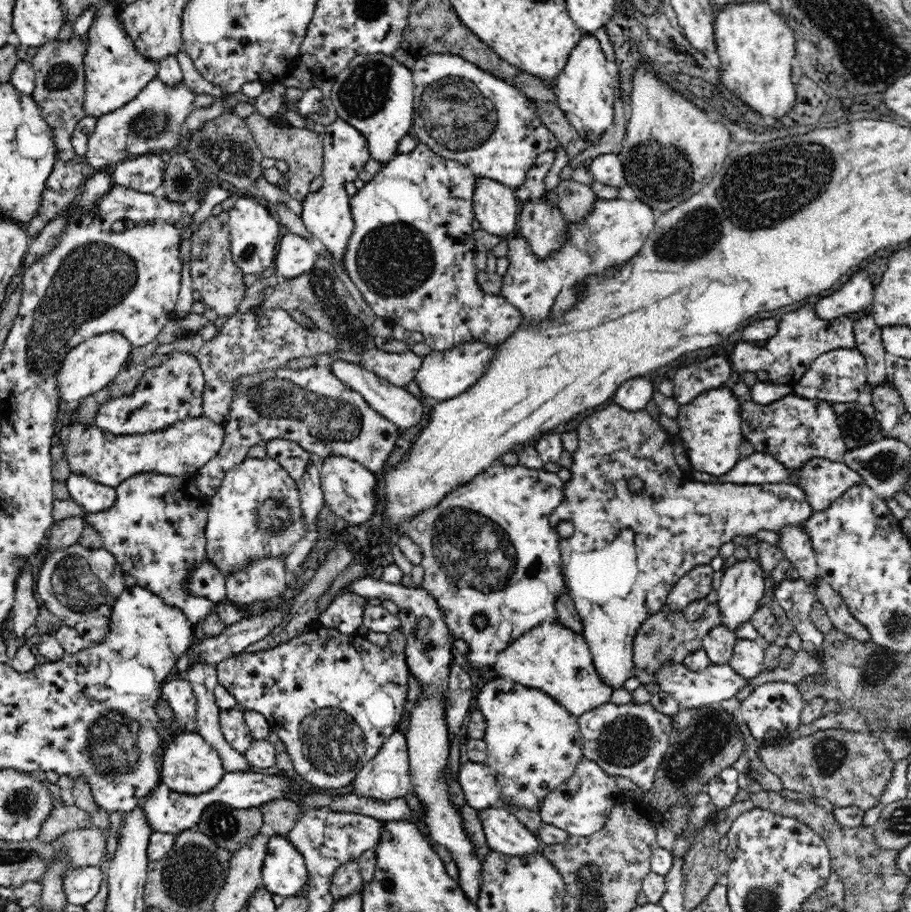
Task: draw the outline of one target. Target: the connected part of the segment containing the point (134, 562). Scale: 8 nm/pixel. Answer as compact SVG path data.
M157 472L137 473L136 475L122 481L114 489L116 492L116 498L110 508L106 508L106 510L102 510L102 512L84 513L87 524L92 526L92 528L95 528L95 531L99 532L99 535L102 537L103 547L108 550L108 552L112 553L112 555L114 555L114 558L118 561L118 564L120 564L125 573L128 573L130 576L134 576L134 578L136 578L135 584L141 586L142 588L150 589L150 592L160 597L160 599L162 599L166 605L170 605L170 607L174 607L182 611L182 613L186 615L186 619L192 623L192 629L194 630L199 622L201 623L206 616L213 612L212 607L214 606L214 602L211 600L208 600L203 596L196 596L185 587L185 581L189 577L189 574L206 558L205 528L207 525L207 510L209 508L211 498L206 497L206 495L200 492L200 489L196 484L195 476L196 473L180 474L180 476L176 476L175 474L158 474Z

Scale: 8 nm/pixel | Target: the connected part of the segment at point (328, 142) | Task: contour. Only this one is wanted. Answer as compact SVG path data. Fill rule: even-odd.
M337 118L331 125L325 126L323 137L323 185L316 191L309 191L302 203L300 213L306 229L332 253L332 256L342 262L350 236L354 229L352 213L350 213L350 196L346 193L344 182L354 182L358 179L358 170L362 164L370 160L366 137L358 129L346 121Z

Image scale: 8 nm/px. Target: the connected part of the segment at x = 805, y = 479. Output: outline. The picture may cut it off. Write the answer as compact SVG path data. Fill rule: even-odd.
M810 458L804 460L798 470L789 470L790 483L798 486L805 492L806 501L809 502L812 513L826 510L834 503L848 488L854 484L862 484L862 477L854 472L854 469L848 468L843 462L832 462L827 458Z

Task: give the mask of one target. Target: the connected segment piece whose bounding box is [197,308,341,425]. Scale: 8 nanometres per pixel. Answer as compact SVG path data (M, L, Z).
M256 308L245 314L236 313L218 329L213 339L205 341L197 353L205 378L202 395L203 415L218 424L228 420L230 402L234 398L234 380L246 374L256 374L262 370L278 369L287 362L301 356L314 357L316 354L328 354L332 350L341 350L334 337L322 329L306 329L294 321L288 311L282 309Z

